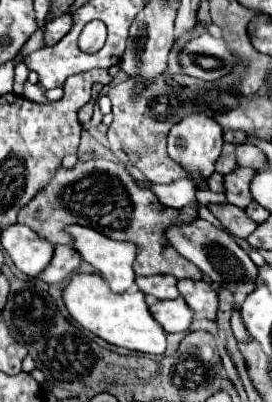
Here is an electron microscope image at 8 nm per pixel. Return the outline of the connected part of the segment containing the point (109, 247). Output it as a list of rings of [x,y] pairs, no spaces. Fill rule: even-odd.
[[[68,225],[66,233],[72,235],[72,247],[78,251],[82,261],[90,263],[110,285],[112,291],[122,293],[134,287],[134,257],[136,247],[132,243],[120,243],[96,233],[82,225]]]

